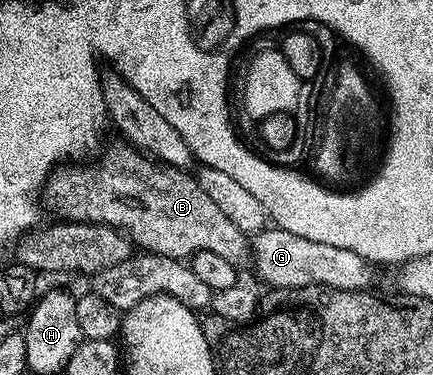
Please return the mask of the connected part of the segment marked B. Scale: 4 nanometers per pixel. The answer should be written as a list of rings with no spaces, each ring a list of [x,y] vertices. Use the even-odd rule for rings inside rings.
[[[121,143],[122,145],[110,145],[106,150],[101,150],[102,158],[98,161],[98,169],[82,169],[81,164],[78,163],[66,163],[61,167],[55,168],[54,172],[50,174],[46,179],[44,186],[44,205],[51,209],[54,213],[59,213],[59,218],[66,221],[84,221],[92,225],[111,225],[113,229],[121,229],[128,231],[128,236],[135,246],[138,245],[150,255],[157,255],[162,259],[188,259],[196,251],[212,251],[215,255],[220,255],[224,259],[228,259],[228,263],[242,267],[245,266],[246,261],[249,262],[252,257],[252,245],[248,240],[247,234],[240,231],[240,227],[236,227],[236,223],[231,223],[228,220],[228,215],[224,215],[224,211],[220,211],[220,207],[216,207],[216,203],[212,203],[207,193],[204,192],[204,187],[198,185],[197,176],[191,175],[185,168],[174,168],[171,165],[165,165],[159,163],[157,160],[151,159],[145,152],[139,148],[135,148],[129,143]]]

